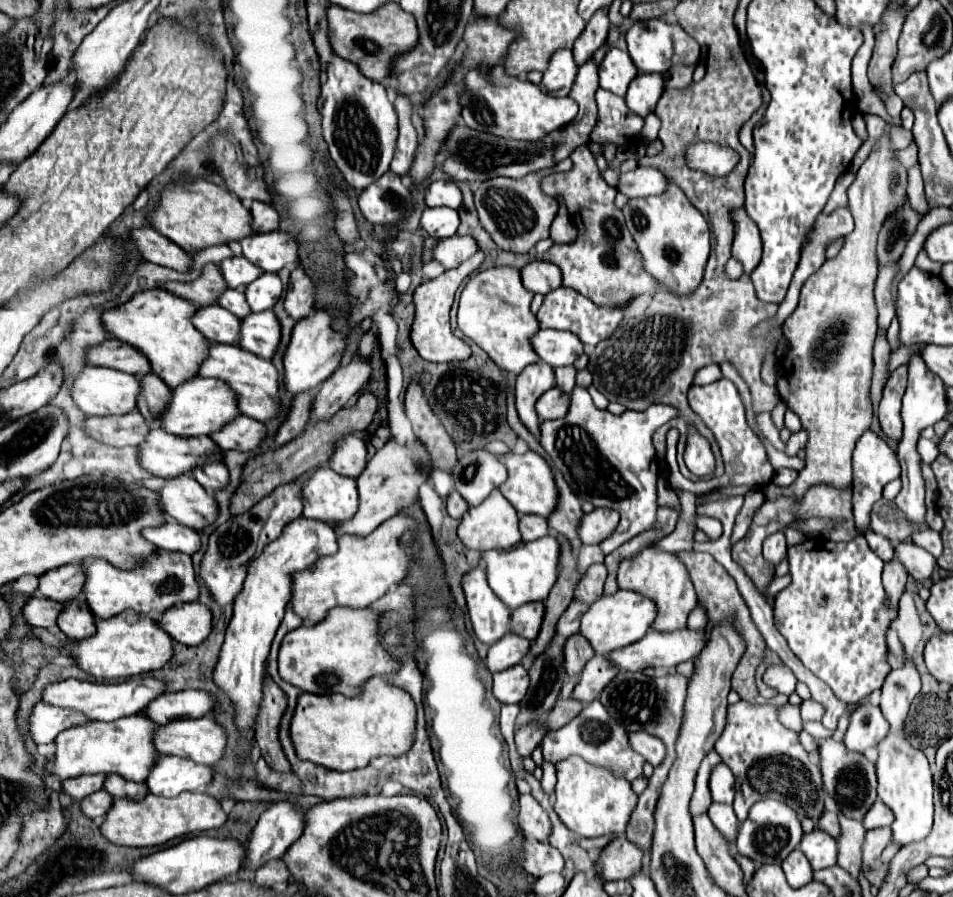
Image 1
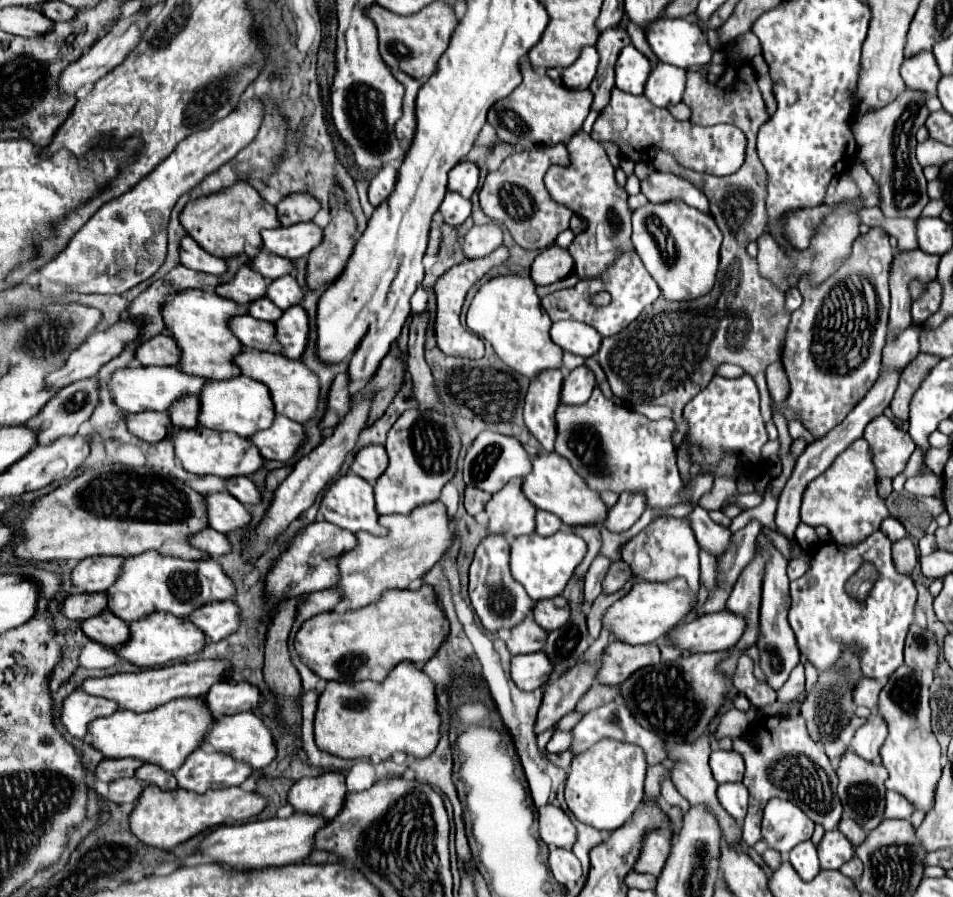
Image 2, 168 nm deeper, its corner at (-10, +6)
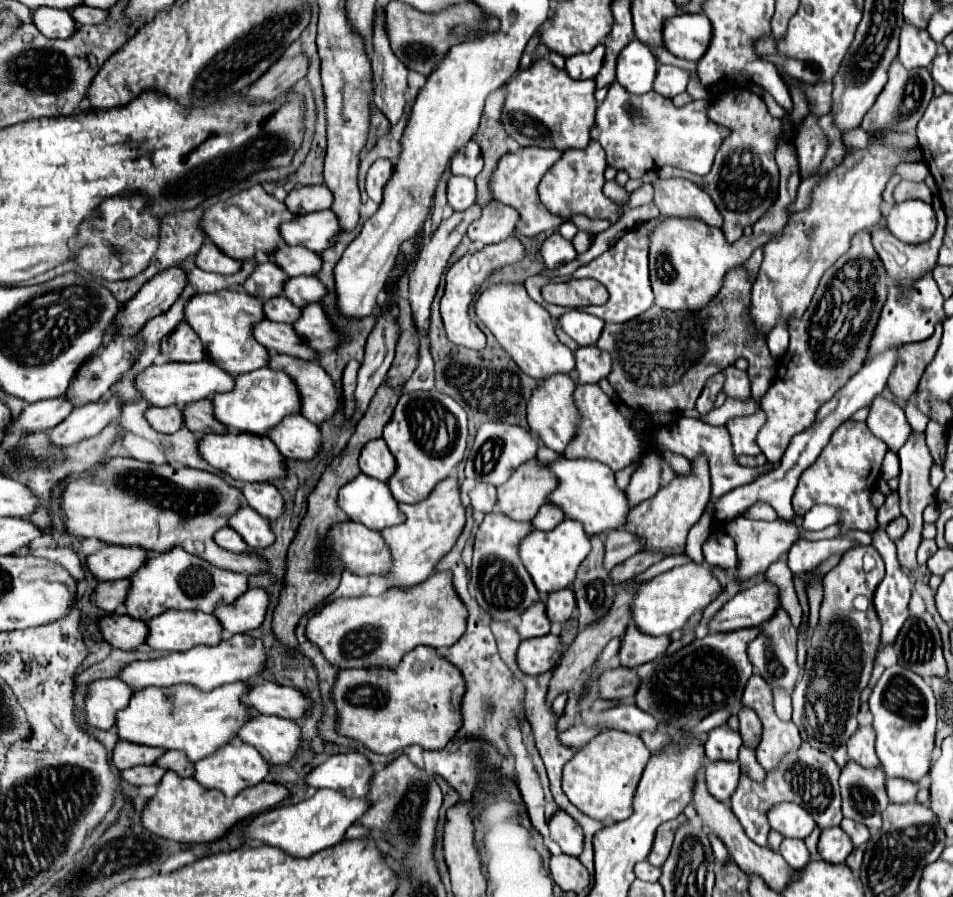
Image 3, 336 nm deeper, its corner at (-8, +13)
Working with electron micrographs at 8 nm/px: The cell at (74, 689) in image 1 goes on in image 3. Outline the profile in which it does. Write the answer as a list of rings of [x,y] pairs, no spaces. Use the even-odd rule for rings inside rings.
[[[232,635],[230,639],[220,641],[214,647],[200,645],[200,647],[194,647],[192,651],[170,653],[156,661],[132,661],[118,673],[118,679],[130,685],[134,691],[140,691],[146,687],[172,687],[180,683],[188,683],[200,691],[210,691],[212,687],[218,687],[218,685],[248,681],[250,677],[260,673],[264,663],[266,663],[266,655],[264,655],[264,647],[260,639],[254,639],[250,635]]]

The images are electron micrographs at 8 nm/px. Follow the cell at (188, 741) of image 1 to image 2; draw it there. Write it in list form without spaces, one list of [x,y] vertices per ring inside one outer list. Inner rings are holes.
[[[240,712],[218,718],[216,726],[208,732],[204,744],[212,750],[234,756],[236,760],[246,760],[248,764],[252,764],[254,770],[264,770],[276,758],[276,742],[272,738],[272,730],[254,712]]]

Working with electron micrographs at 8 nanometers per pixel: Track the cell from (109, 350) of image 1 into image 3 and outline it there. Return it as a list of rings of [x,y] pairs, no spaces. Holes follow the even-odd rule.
[[[184,321],[168,337],[164,337],[164,341],[160,343],[160,353],[178,363],[206,359],[198,335]]]

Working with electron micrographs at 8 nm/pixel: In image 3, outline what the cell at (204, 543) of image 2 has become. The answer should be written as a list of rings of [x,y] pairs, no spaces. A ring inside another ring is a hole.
[[[230,527],[220,529],[220,531],[214,535],[214,541],[216,541],[220,547],[224,547],[224,549],[228,549],[228,551],[232,551],[232,553],[246,553],[246,549],[248,549],[248,545],[244,543],[244,539],[242,539],[234,529],[230,529]]]

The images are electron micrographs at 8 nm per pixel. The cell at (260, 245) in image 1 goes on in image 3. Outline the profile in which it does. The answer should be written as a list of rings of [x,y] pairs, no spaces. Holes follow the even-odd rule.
[[[318,211],[296,215],[292,221],[280,225],[280,237],[288,245],[300,245],[314,253],[322,253],[332,247],[332,239],[338,235],[338,219],[332,211]]]

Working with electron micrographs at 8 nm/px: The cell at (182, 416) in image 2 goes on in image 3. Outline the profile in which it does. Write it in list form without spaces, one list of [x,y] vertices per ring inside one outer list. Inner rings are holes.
[[[200,399],[200,401],[194,401],[192,405],[186,405],[182,409],[182,415],[184,415],[184,425],[198,437],[204,433],[224,433],[226,431],[226,425],[220,425],[214,419],[210,399]]]

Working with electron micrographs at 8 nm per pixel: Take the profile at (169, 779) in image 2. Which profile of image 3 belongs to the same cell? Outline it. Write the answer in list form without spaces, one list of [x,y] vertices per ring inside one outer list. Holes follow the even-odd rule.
[[[166,751],[156,761],[156,765],[160,765],[162,769],[174,771],[178,777],[192,777],[192,763],[188,763],[188,759],[182,751]]]

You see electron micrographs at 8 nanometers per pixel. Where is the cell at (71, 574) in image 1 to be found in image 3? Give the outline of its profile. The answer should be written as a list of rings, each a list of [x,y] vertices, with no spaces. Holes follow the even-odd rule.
[[[106,545],[104,549],[86,557],[86,567],[96,581],[128,579],[146,559],[146,551],[140,547]]]

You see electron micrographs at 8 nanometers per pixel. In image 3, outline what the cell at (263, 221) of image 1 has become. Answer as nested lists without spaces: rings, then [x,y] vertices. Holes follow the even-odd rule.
[[[308,185],[308,187],[294,187],[286,197],[286,207],[294,215],[312,213],[330,209],[332,193],[324,185]]]

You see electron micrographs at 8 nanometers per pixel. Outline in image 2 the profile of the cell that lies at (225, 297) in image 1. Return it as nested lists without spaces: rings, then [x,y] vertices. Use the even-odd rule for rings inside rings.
[[[260,298],[252,304],[248,304],[248,310],[250,310],[250,316],[260,318],[260,320],[268,320],[268,322],[274,322],[282,316],[282,310],[276,308],[276,304],[268,298]]]

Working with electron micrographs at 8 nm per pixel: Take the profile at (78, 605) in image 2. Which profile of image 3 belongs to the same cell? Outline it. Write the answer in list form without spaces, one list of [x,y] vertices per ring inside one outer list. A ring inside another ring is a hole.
[[[120,579],[120,581],[106,581],[106,583],[98,583],[98,587],[92,591],[90,601],[106,611],[106,613],[114,613],[126,597],[128,591],[128,579]]]

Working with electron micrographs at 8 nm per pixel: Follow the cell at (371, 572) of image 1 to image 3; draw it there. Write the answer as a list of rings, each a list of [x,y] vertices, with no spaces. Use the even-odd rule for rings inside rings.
[[[452,477],[440,481],[434,487],[434,491],[428,495],[428,499],[414,503],[414,505],[398,503],[398,507],[406,515],[406,521],[402,525],[380,531],[388,545],[388,551],[392,555],[392,567],[384,575],[388,581],[388,589],[390,587],[408,589],[408,587],[422,583],[428,575],[432,575],[434,565],[452,549],[452,545],[456,543],[458,535],[462,533],[464,521],[466,521],[464,507],[460,503],[458,481]]]

